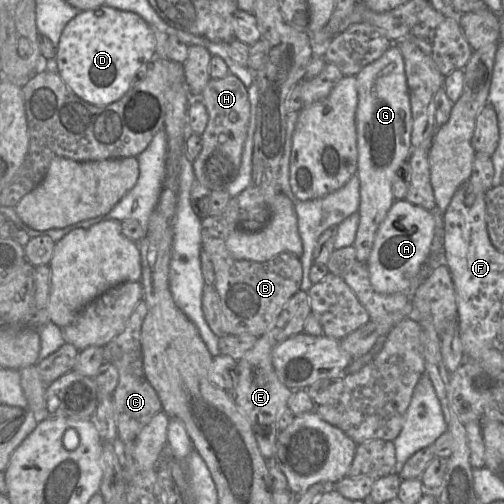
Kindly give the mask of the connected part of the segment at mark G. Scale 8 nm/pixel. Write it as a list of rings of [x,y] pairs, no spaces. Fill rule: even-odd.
[[[392,45],[376,61],[365,66],[356,76],[358,104],[355,113],[357,133],[357,175],[360,181],[359,224],[353,243],[356,259],[366,263],[376,231],[395,201],[392,179],[399,166],[411,153],[412,116],[404,60]]]

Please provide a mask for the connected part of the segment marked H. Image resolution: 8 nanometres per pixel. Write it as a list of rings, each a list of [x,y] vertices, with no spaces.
[[[232,74],[221,79],[210,79],[199,97],[208,113],[208,122],[200,135],[201,150],[192,162],[196,181],[210,191],[226,191],[238,174],[243,145],[250,118],[248,89]]]

